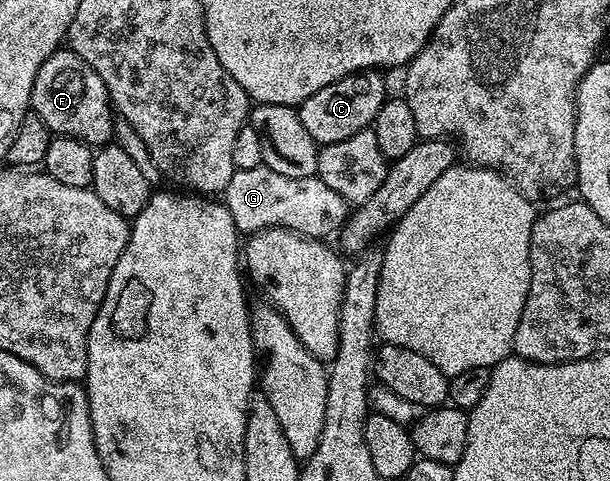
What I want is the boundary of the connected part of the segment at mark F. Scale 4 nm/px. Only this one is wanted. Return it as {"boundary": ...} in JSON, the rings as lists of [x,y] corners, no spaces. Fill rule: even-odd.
{"boundary":[[[70,50],[53,53],[37,70],[30,111],[38,114],[53,134],[72,136],[92,146],[112,143],[115,134],[117,120],[113,115],[111,99],[107,97],[105,82],[101,82],[95,71]]]}

